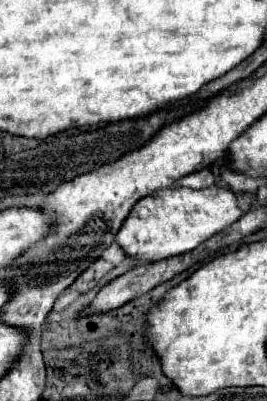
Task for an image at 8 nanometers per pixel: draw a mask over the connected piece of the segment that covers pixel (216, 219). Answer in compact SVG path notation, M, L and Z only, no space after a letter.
M220 186L192 190L192 188L162 188L138 200L130 216L124 220L116 244L126 258L140 262L158 262L164 258L180 256L206 242L210 236L226 230L244 212L236 204L236 196Z

